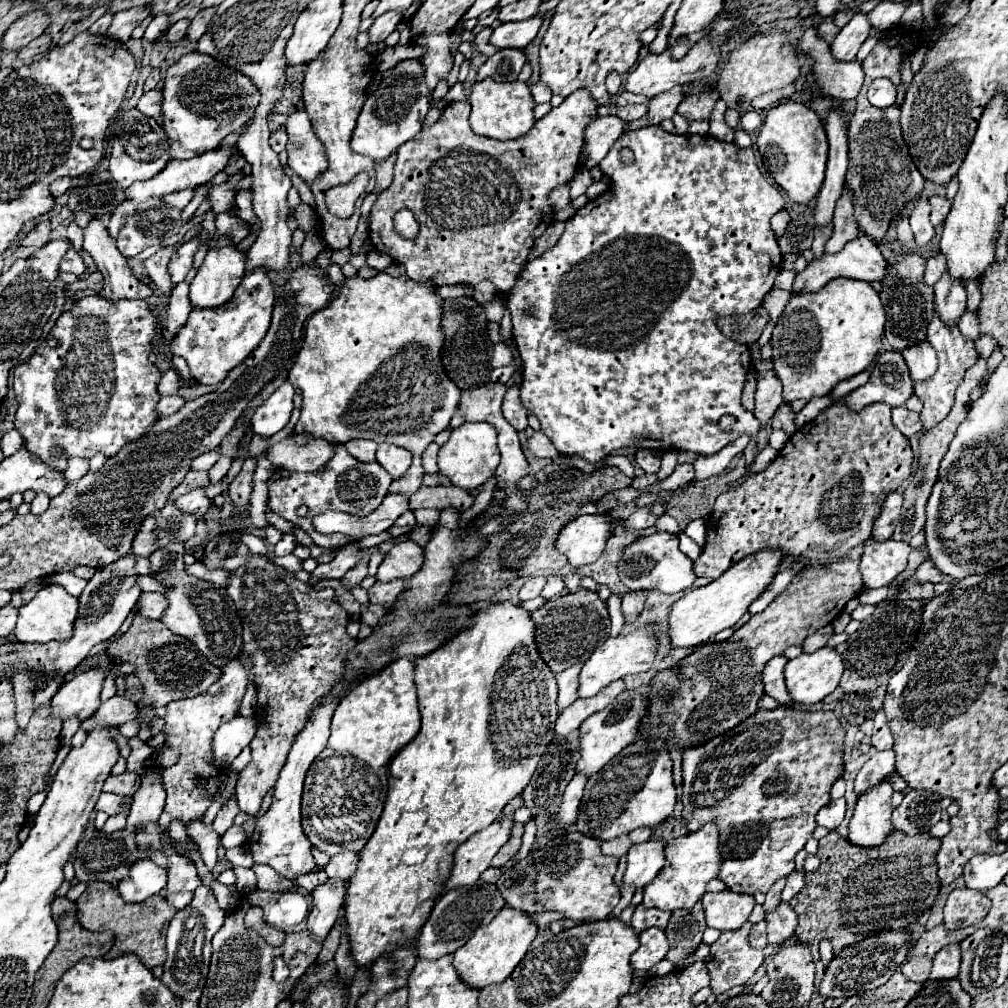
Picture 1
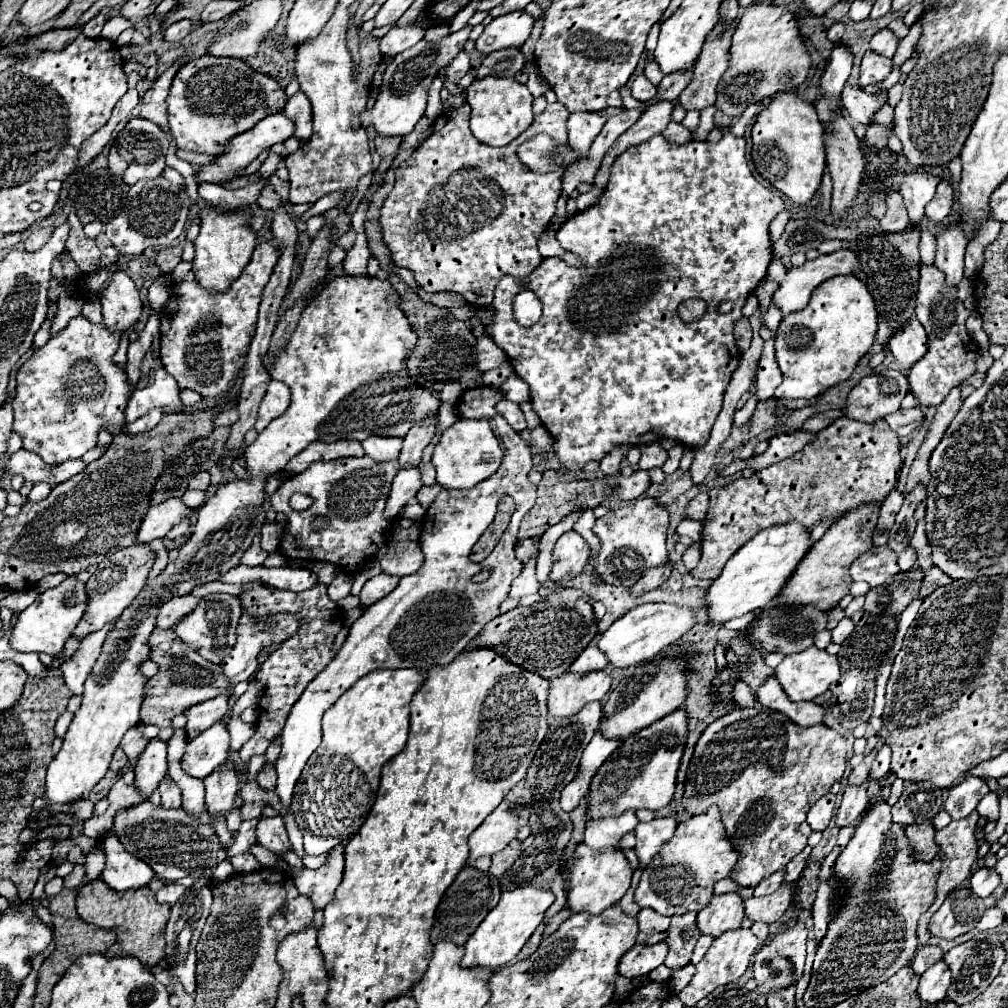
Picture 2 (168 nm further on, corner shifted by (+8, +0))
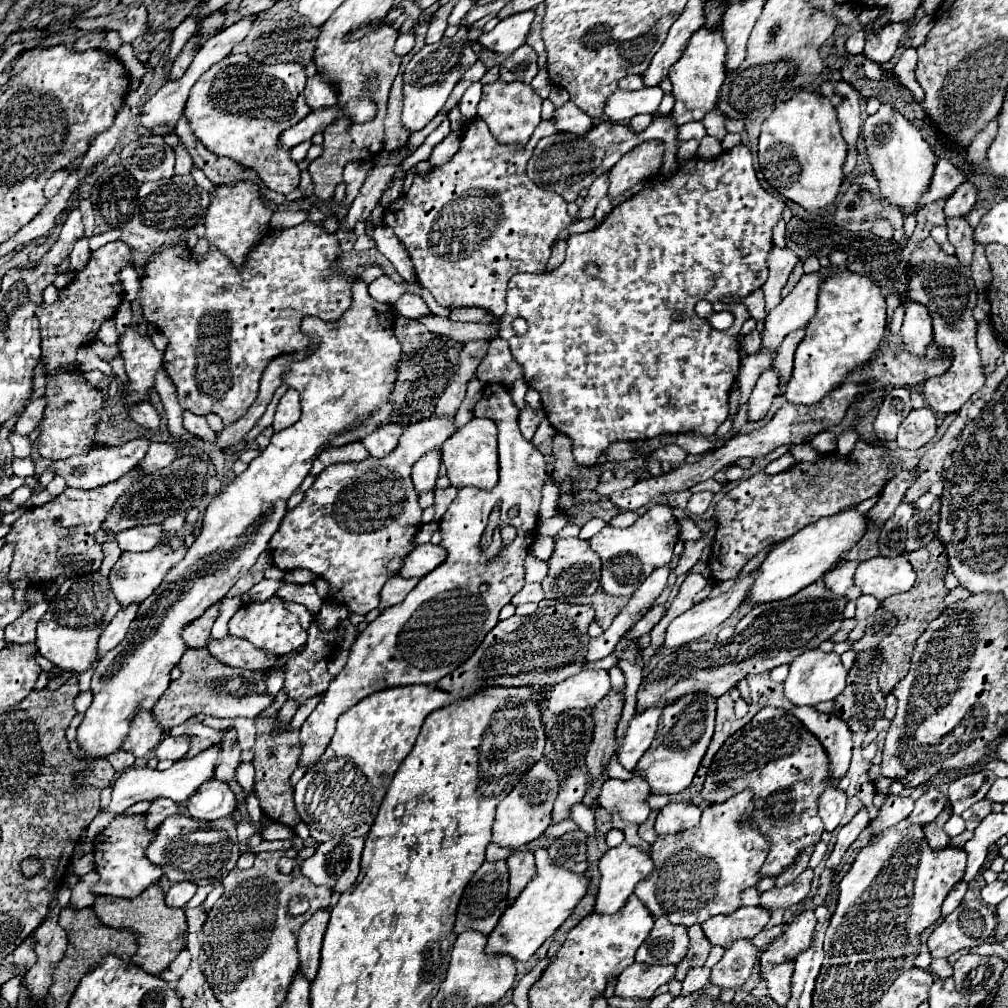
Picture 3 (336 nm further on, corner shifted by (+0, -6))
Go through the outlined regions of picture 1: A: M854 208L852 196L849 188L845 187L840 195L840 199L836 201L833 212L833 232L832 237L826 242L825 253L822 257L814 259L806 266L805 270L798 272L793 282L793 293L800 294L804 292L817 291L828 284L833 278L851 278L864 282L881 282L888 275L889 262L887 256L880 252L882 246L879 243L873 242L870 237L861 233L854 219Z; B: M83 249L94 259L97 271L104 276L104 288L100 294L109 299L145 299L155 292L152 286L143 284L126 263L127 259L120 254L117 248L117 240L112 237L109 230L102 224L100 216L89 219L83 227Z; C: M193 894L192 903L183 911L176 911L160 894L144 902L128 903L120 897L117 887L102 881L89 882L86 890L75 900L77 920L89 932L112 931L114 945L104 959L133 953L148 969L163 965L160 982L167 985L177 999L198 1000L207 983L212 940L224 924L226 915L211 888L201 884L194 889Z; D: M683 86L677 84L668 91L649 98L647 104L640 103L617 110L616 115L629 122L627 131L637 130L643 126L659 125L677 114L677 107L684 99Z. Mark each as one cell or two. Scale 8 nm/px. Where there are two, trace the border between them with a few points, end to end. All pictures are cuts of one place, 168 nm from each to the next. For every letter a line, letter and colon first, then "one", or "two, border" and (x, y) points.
A: two, border (861, 235), (850, 239), (838, 251), (825, 253)
B: one
C: two, border (177, 911), (166, 925), (164, 931), (166, 957), (163, 965)
D: two, border (647, 104), (646, 112), (630, 124)

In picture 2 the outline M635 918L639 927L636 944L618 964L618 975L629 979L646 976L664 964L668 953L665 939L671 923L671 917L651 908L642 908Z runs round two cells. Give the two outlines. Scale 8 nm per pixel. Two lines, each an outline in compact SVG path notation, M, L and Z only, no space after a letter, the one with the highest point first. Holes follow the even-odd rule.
M642 908L635 918L639 927L636 944L652 947L667 939L671 917L662 916L651 908Z
M665 941L652 947L635 944L628 950L618 964L618 975L634 979L648 975L665 962L668 947Z

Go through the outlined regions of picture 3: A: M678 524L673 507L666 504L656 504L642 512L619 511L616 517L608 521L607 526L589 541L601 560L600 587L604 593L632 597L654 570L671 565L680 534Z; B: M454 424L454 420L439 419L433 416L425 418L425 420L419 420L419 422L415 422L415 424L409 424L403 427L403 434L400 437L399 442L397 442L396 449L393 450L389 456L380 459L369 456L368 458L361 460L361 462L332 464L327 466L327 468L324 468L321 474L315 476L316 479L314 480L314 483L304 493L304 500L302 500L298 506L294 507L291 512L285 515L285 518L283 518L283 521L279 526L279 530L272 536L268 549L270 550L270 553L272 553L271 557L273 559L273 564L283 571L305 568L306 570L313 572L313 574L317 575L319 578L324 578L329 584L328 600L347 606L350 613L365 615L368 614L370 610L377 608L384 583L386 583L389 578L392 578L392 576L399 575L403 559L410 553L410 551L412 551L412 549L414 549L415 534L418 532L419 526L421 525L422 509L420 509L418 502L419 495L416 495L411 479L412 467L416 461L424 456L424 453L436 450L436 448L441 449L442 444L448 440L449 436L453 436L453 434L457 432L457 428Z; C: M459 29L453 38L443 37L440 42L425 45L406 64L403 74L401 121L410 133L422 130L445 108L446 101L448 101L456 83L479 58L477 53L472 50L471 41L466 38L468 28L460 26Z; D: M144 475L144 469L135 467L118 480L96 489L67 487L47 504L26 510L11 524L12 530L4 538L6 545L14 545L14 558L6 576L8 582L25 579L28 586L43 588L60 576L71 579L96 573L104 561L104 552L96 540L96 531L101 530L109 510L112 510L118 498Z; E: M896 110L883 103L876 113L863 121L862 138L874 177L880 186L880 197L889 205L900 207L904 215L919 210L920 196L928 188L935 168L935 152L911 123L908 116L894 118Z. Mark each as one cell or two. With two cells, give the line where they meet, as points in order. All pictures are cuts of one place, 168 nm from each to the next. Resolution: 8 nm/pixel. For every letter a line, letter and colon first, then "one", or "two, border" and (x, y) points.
A: two, border (640, 512), (629, 526), (607, 526)
B: one
C: one
D: one
E: one

